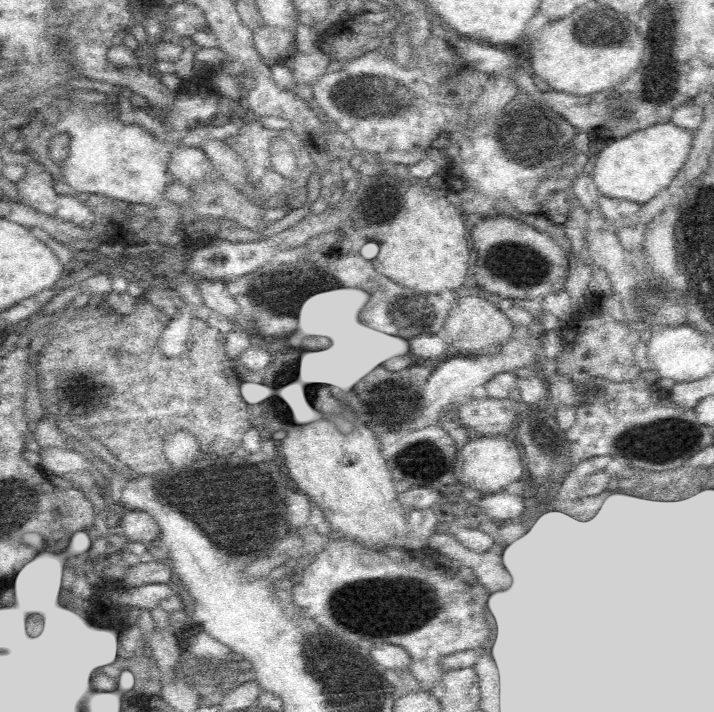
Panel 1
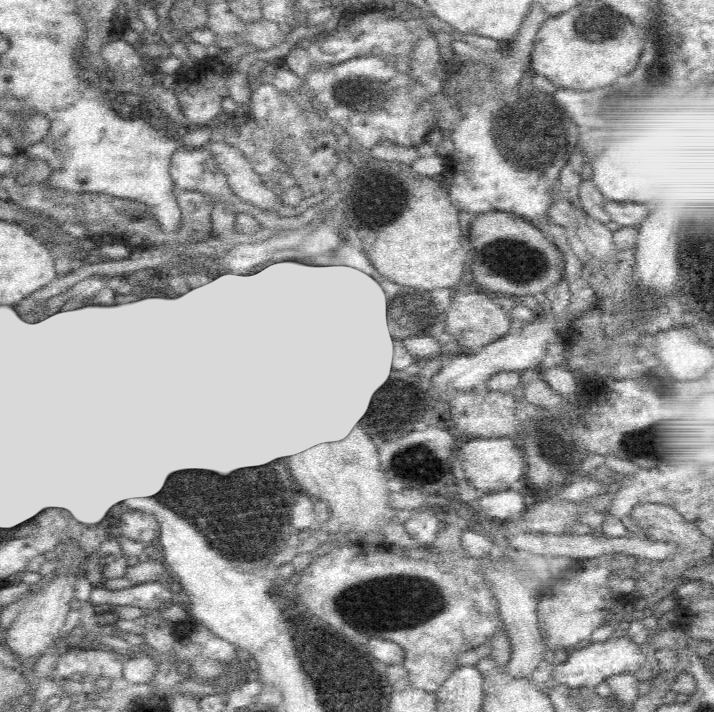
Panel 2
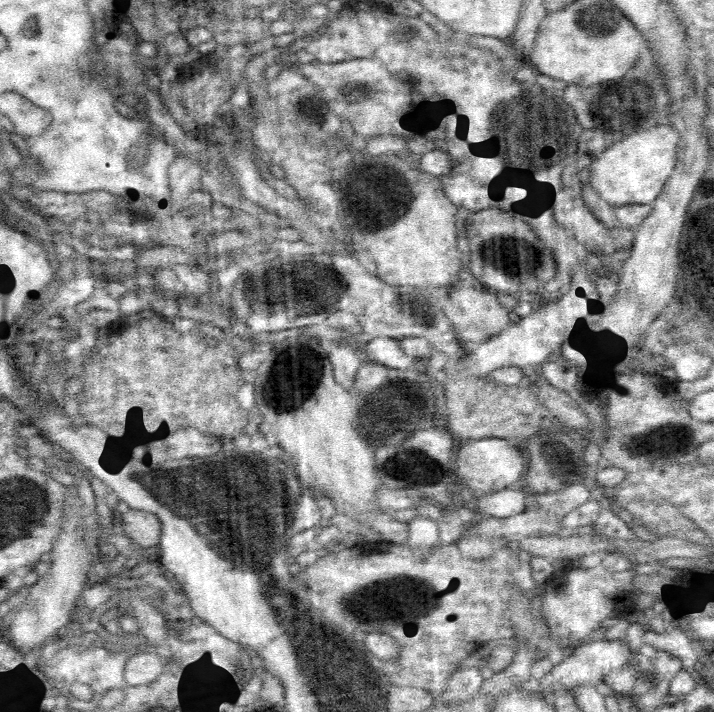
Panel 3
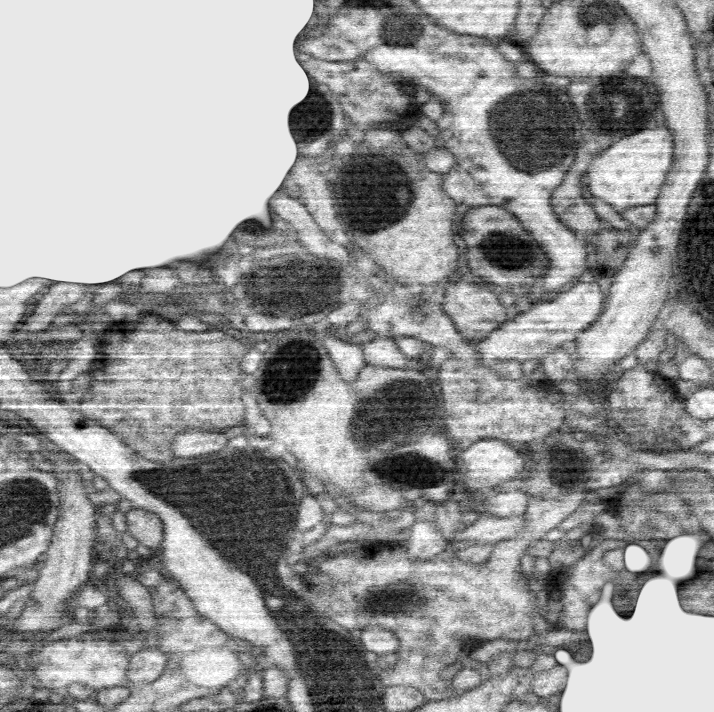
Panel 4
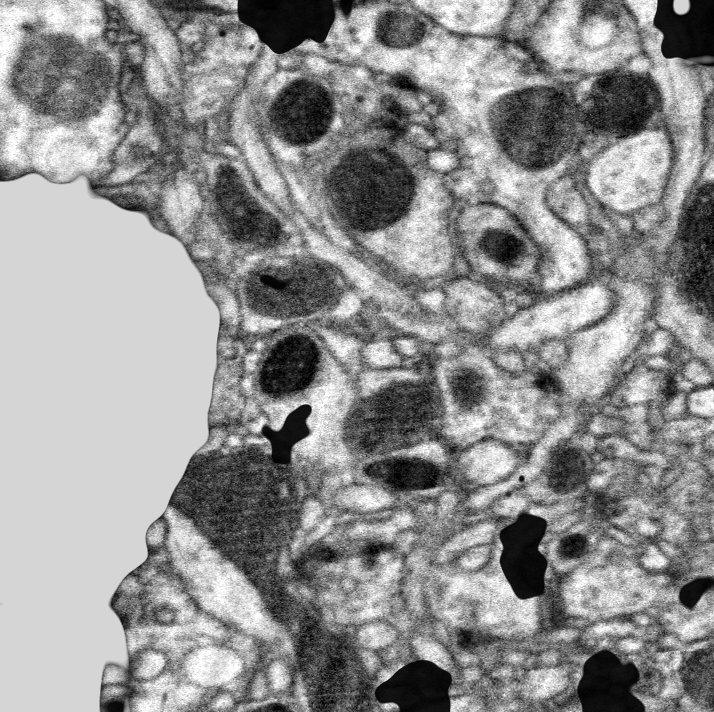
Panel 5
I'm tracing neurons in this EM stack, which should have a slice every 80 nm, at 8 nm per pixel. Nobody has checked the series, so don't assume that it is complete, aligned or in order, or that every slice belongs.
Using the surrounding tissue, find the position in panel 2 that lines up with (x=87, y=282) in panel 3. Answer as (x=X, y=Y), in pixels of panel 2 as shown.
(x=87, y=282)

